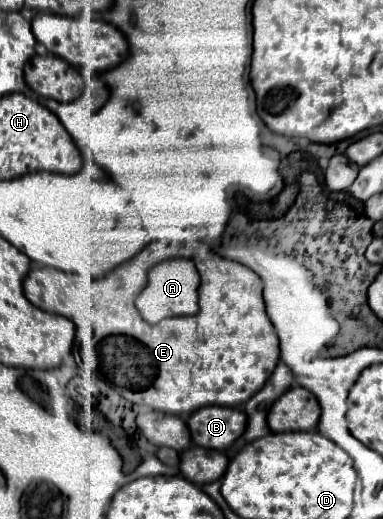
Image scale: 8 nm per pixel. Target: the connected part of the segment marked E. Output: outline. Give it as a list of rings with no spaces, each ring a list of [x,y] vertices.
[[[154,241],[146,245],[146,249],[142,249],[138,255],[134,255],[130,261],[118,265],[114,271],[110,271],[106,277],[98,281],[80,281],[80,275],[76,273],[64,273],[54,267],[36,267],[24,279],[24,295],[38,309],[68,317],[78,329],[88,327],[94,335],[92,339],[96,343],[102,375],[124,399],[132,403],[148,405],[152,409],[174,415],[194,413],[204,405],[236,407],[246,403],[266,383],[270,371],[274,371],[280,359],[278,337],[274,333],[274,327],[270,325],[268,315],[264,313],[260,277],[252,269],[236,261],[222,259],[220,255],[212,253],[210,247],[200,245],[192,257],[202,279],[198,289],[200,313],[192,317],[164,319],[156,325],[150,325],[140,317],[134,299],[146,287],[150,267],[160,263],[160,259],[168,259],[166,249],[168,249],[166,243]]]

